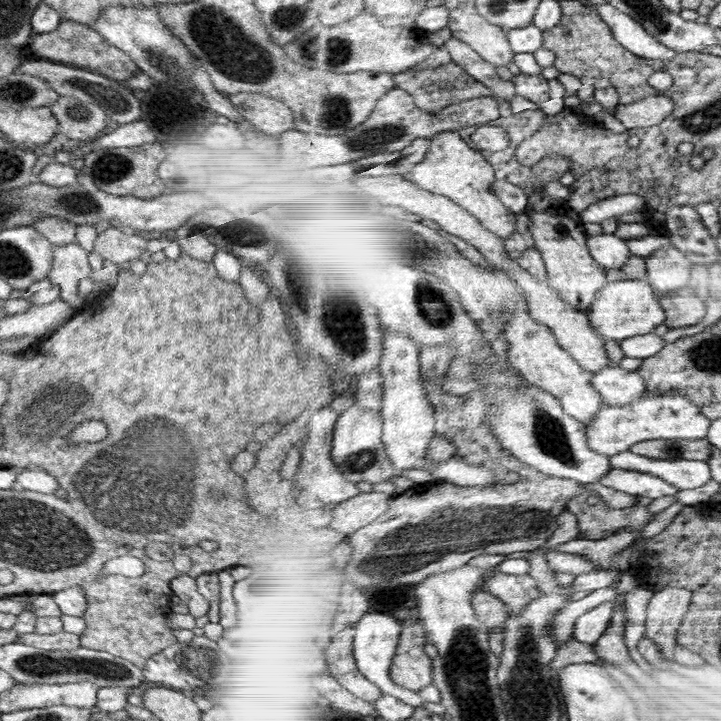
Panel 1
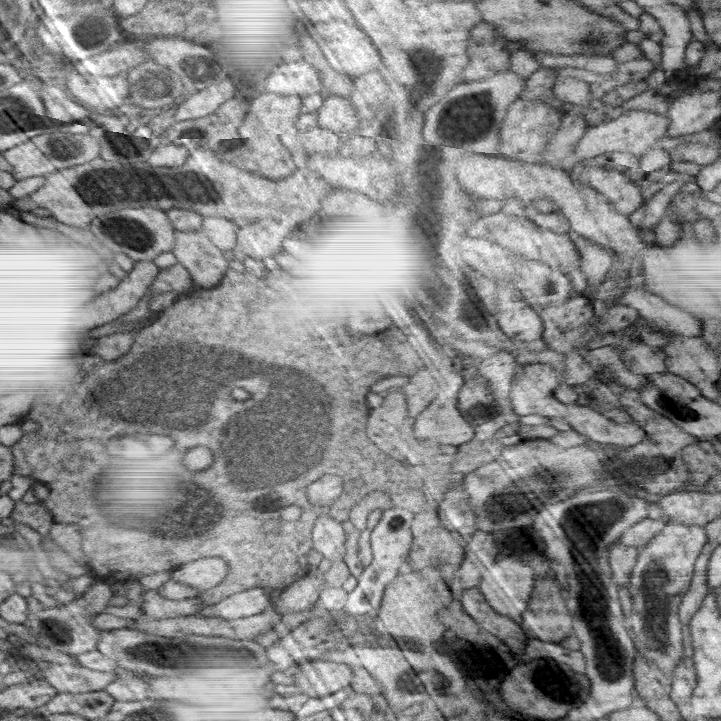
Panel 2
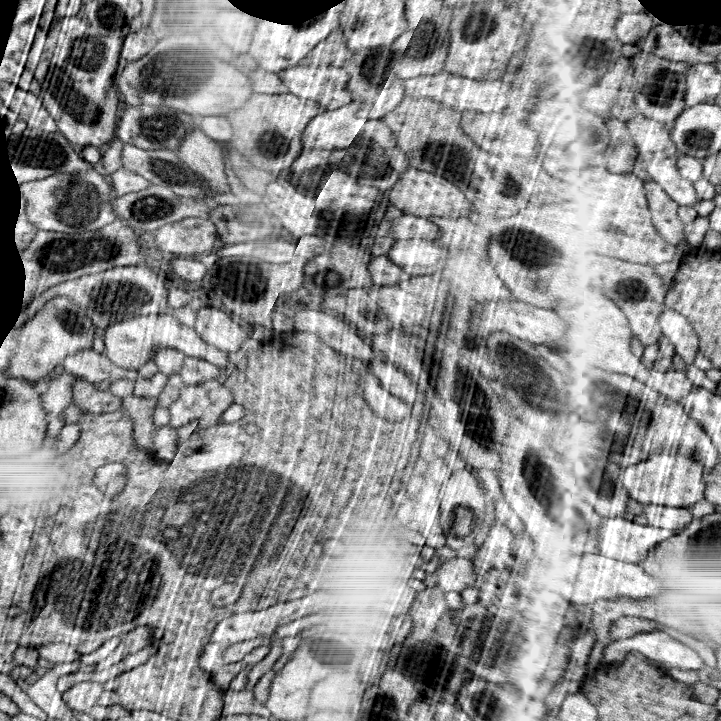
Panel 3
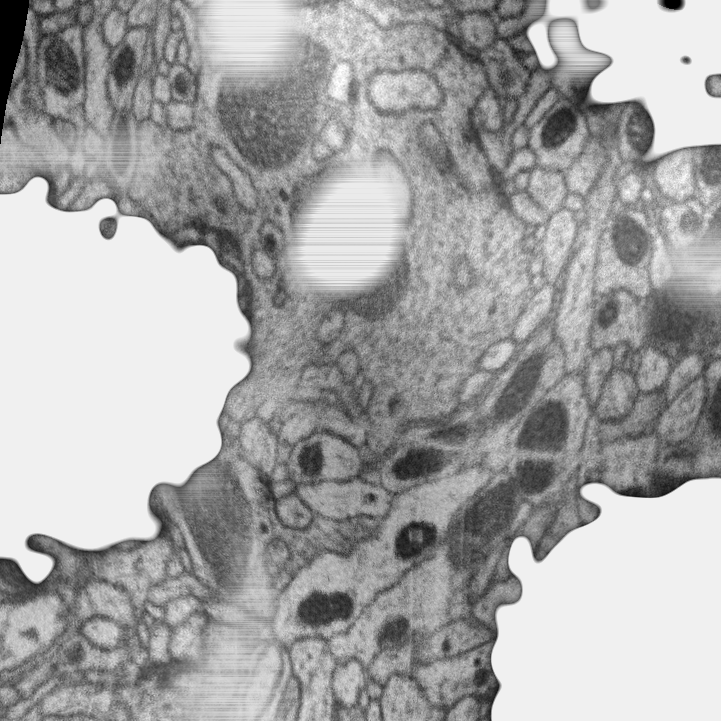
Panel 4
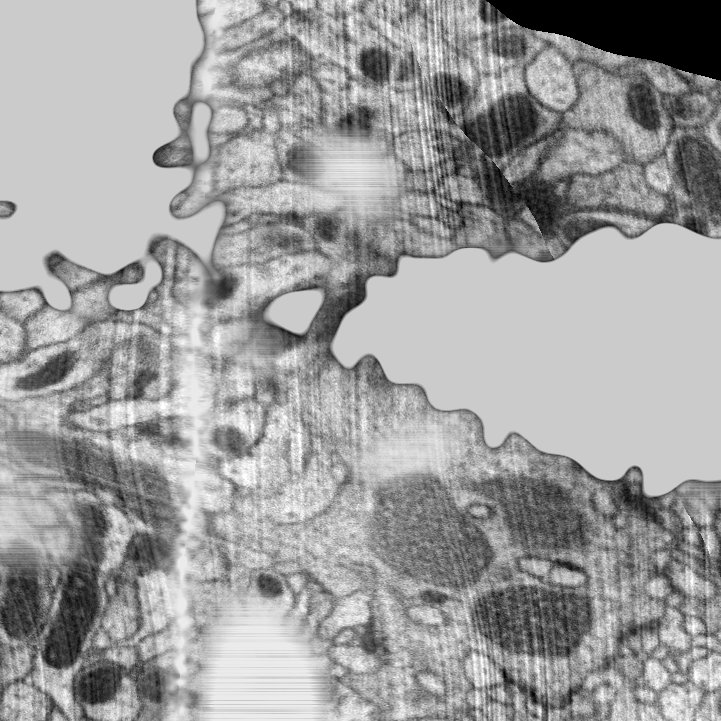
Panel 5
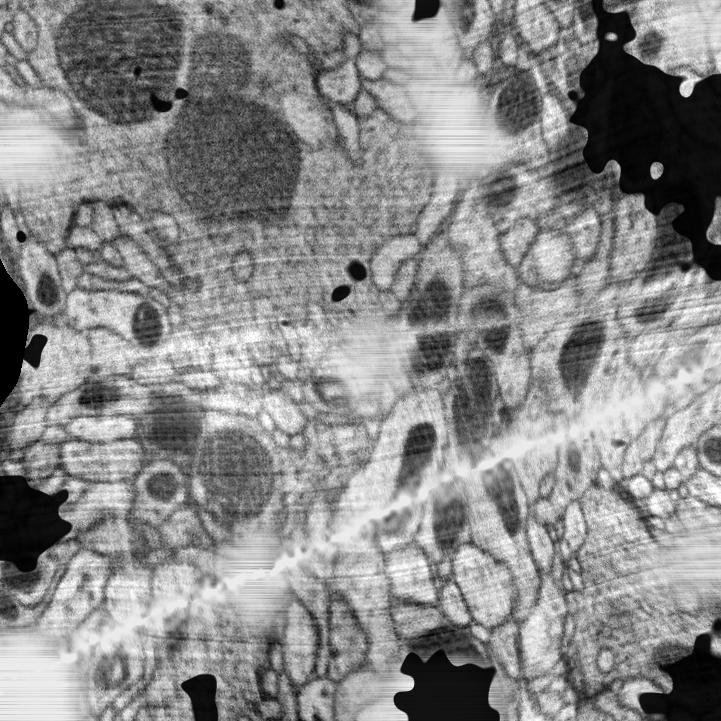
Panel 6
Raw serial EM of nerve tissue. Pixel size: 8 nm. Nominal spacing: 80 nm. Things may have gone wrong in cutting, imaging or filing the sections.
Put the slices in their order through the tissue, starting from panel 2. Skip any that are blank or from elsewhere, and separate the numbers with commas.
2, 5, 1, 4, 6, 3

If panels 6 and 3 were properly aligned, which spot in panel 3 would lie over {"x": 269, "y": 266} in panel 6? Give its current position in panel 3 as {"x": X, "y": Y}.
{"x": 345, "y": 522}

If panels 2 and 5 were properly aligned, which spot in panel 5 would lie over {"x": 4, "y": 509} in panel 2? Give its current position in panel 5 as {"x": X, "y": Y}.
{"x": 655, "y": 670}

